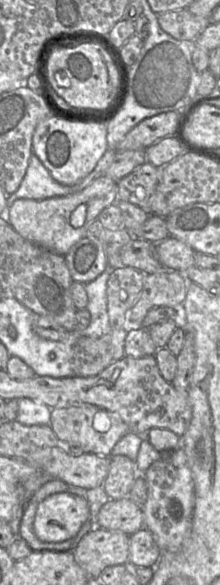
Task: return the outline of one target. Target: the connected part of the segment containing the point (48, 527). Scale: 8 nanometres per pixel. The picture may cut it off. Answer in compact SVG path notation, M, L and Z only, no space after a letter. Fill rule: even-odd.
M67 492L52 494L39 503L33 531L43 542L62 542L75 536L89 516L85 498Z

